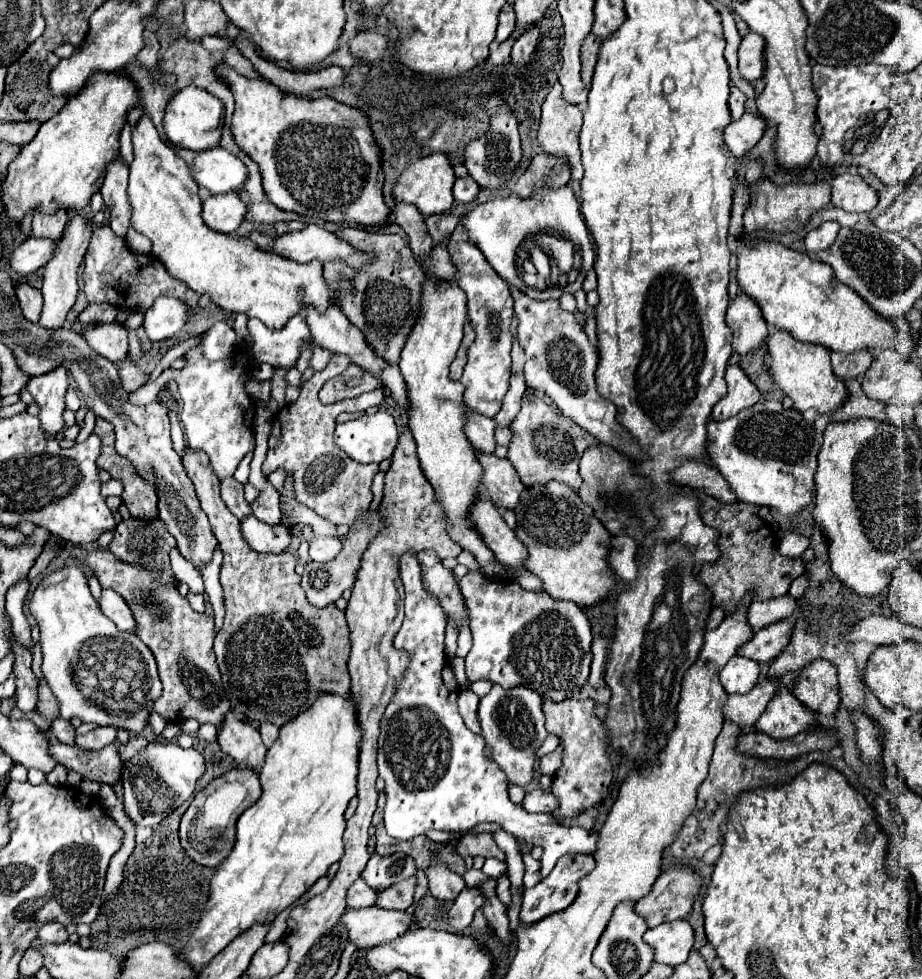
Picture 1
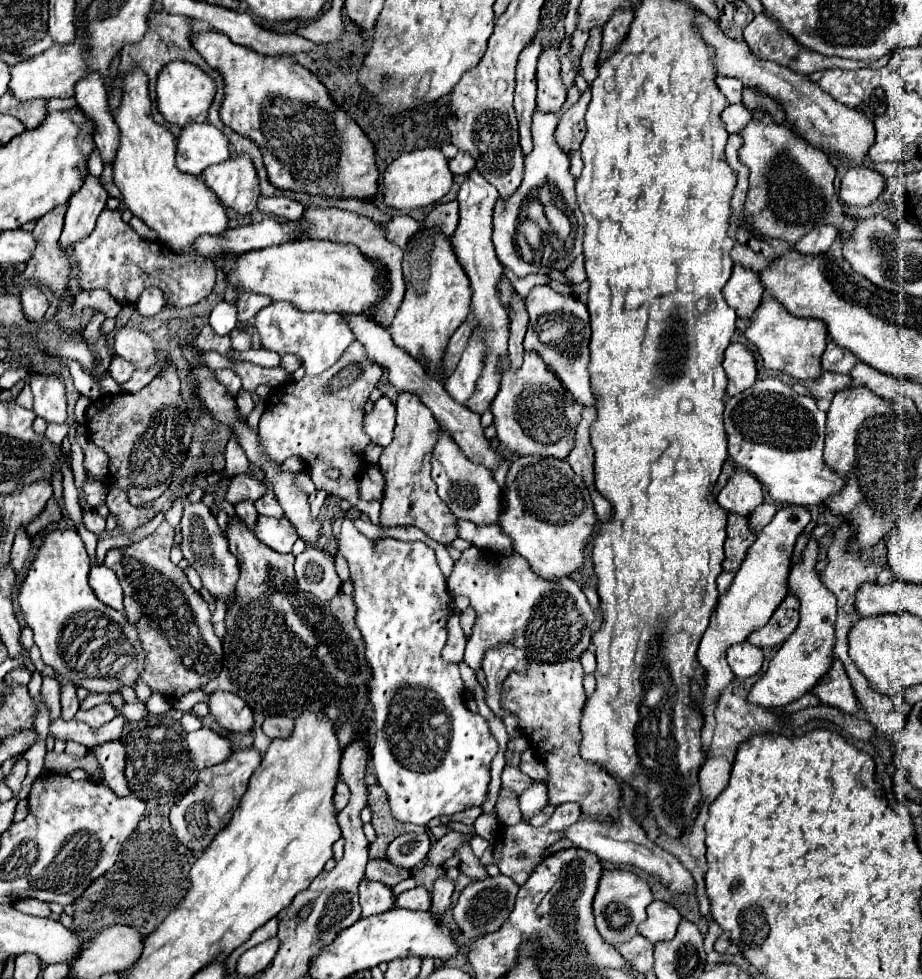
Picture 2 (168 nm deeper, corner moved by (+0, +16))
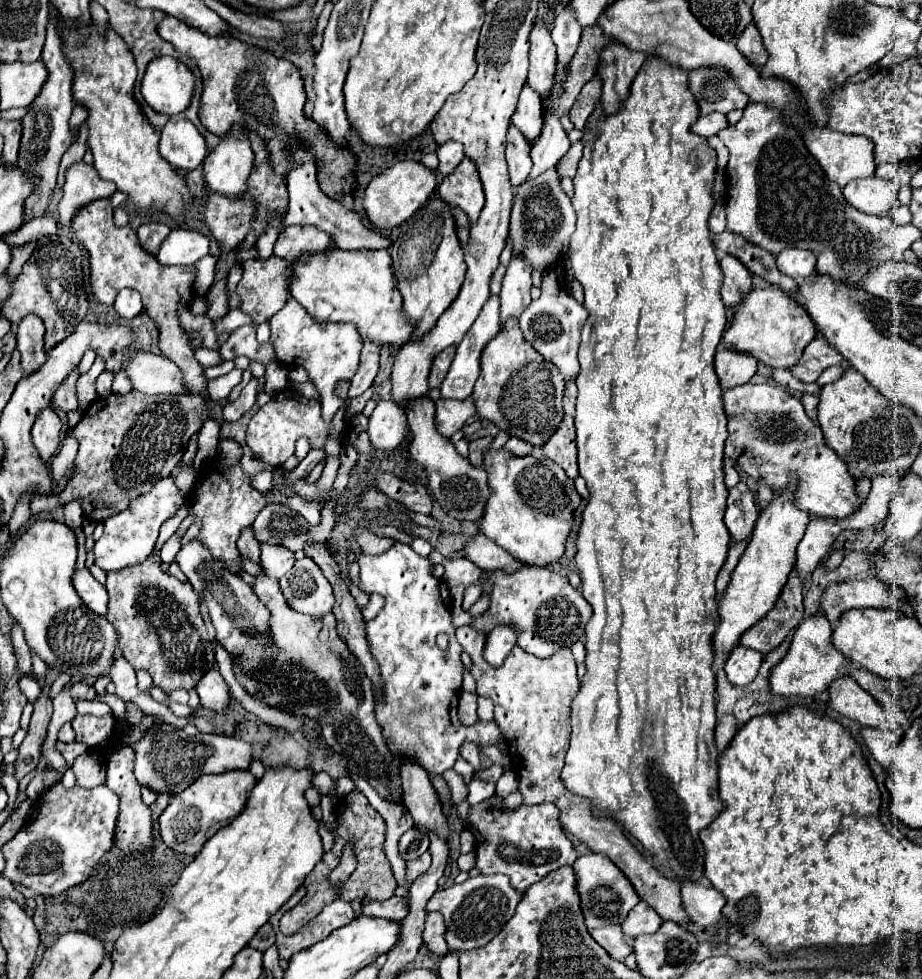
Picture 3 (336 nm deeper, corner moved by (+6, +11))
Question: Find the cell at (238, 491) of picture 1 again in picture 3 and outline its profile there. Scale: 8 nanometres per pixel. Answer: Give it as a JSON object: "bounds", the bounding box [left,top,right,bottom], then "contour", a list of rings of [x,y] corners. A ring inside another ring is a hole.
{"bounds":[238,527,260,563],"contour":[[[246,527],[240,537],[238,537],[238,551],[248,557],[250,561],[258,563],[260,561],[260,543],[254,539],[254,533],[252,533],[252,527]]]}

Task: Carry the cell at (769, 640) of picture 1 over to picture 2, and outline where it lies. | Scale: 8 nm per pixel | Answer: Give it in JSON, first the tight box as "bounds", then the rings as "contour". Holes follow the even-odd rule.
{"bounds":[748,594,800,648],"contour":[[[788,594],[772,614],[770,622],[764,628],[752,632],[748,636],[748,642],[758,648],[772,648],[776,644],[782,644],[798,626],[800,620],[798,610],[800,610],[800,602],[796,600],[796,596]]]}

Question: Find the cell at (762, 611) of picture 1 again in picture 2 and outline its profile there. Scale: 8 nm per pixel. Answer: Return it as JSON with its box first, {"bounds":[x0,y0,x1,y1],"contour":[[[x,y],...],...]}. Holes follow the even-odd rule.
{"bounds":[748,522,836,706],"contour":[[[810,522],[804,530],[808,536],[808,548],[804,548],[804,560],[800,564],[792,566],[790,578],[788,578],[788,590],[798,596],[800,600],[800,624],[794,630],[794,634],[782,644],[778,654],[772,658],[766,674],[752,686],[748,700],[752,704],[760,706],[788,706],[790,702],[802,698],[808,694],[818,680],[830,670],[834,660],[834,622],[836,622],[836,596],[820,582],[820,576],[816,572],[816,558],[820,552],[820,546],[814,538],[816,524]]]}

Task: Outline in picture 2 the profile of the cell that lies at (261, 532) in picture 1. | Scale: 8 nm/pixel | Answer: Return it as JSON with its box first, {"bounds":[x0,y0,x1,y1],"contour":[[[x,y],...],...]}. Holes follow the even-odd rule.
{"bounds":[254,516,298,554],"contour":[[[258,516],[258,524],[254,534],[272,550],[280,554],[292,552],[294,542],[298,540],[296,528],[288,518],[268,518],[268,516]]]}

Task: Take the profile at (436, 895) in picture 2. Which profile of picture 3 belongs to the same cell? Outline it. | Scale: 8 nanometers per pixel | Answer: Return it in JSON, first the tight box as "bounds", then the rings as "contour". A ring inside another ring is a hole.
{"bounds":[422,913,448,955],"contour":[[[428,913],[426,921],[424,921],[422,939],[424,939],[424,945],[436,955],[448,953],[448,947],[446,947],[446,941],[444,941],[444,931],[446,931],[446,927],[444,927],[442,913]]]}

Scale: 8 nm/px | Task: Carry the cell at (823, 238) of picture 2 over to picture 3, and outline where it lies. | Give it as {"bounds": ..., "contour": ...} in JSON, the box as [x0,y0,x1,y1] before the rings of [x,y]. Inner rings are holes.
{"bounds":[776,247,816,279],"contour":[[[788,247],[776,257],[776,263],[784,275],[790,275],[792,279],[802,279],[802,277],[808,277],[814,273],[816,255],[808,249]]]}

